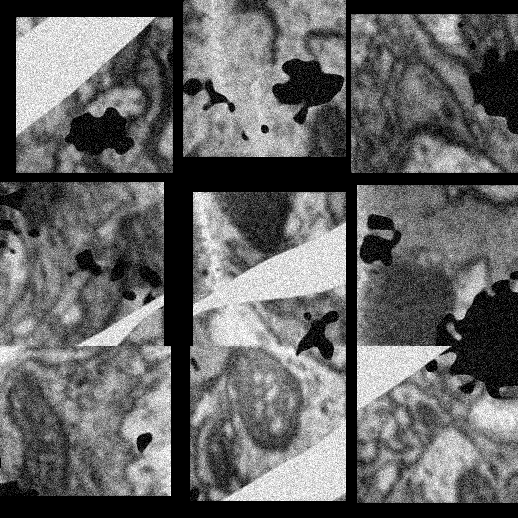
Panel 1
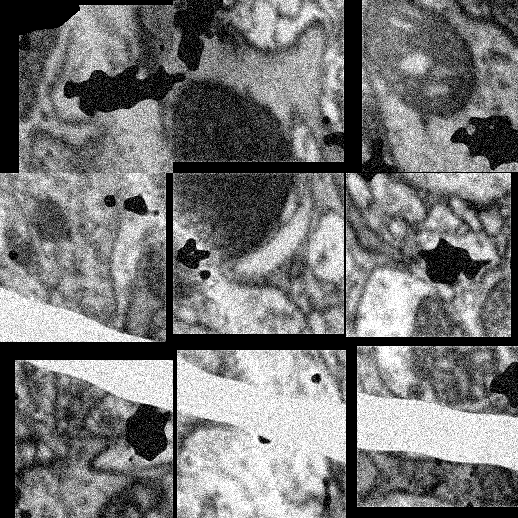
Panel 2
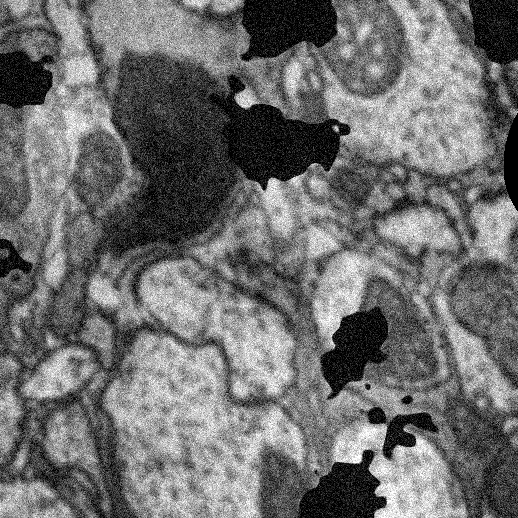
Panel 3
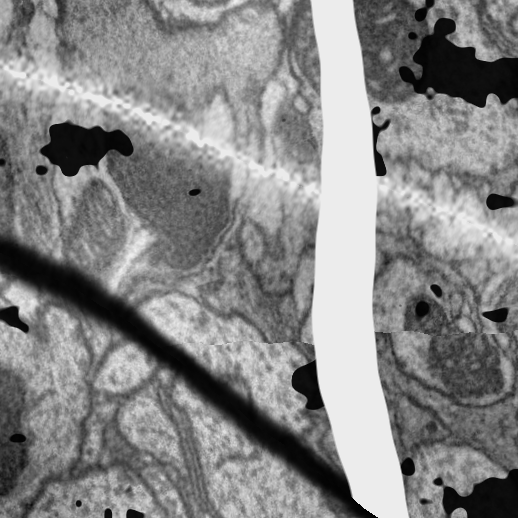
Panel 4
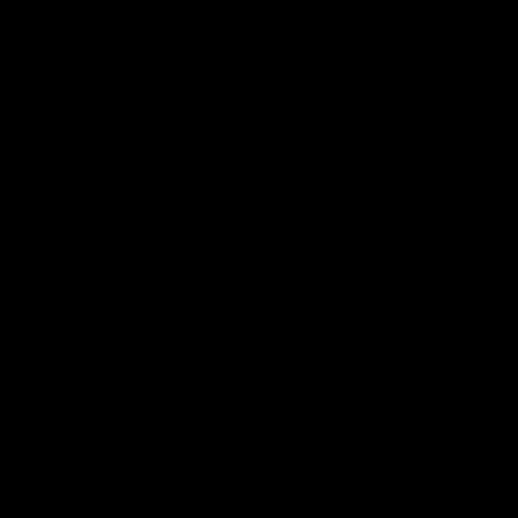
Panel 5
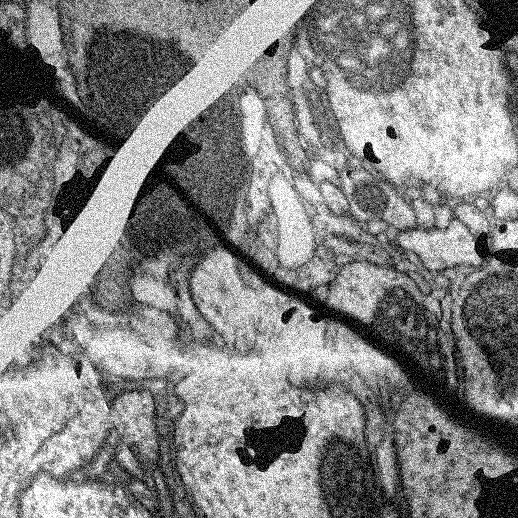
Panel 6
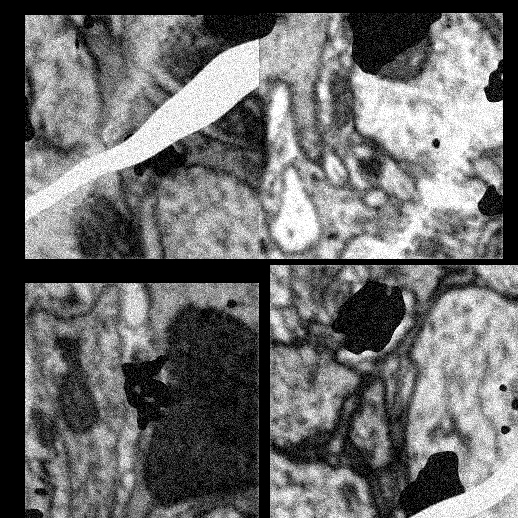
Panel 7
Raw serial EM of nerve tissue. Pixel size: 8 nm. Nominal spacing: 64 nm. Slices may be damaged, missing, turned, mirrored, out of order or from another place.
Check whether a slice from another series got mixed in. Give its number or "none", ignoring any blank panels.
none

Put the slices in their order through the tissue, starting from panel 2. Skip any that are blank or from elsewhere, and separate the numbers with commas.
2, 7, 6, 3, 4, 1

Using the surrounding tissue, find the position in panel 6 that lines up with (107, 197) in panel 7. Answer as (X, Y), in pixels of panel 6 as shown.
(350, 445)

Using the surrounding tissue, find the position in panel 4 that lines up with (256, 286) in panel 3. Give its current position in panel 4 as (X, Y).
(250, 328)

